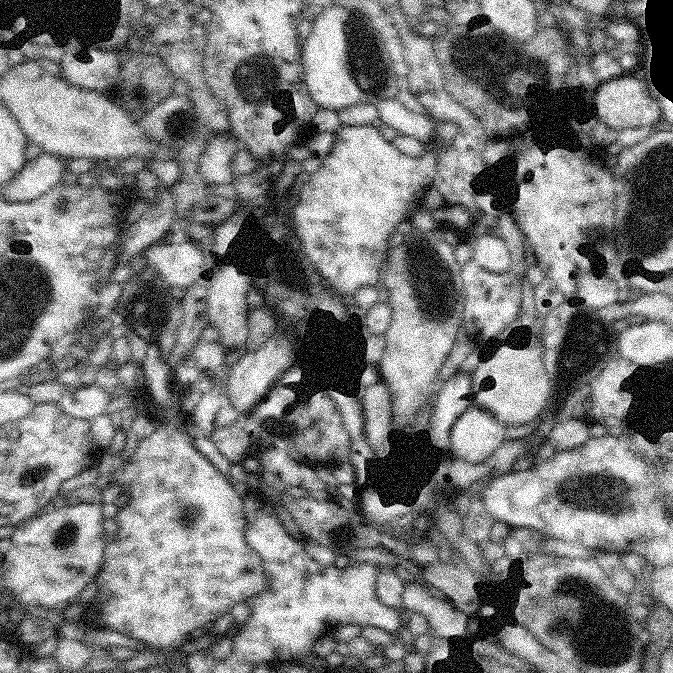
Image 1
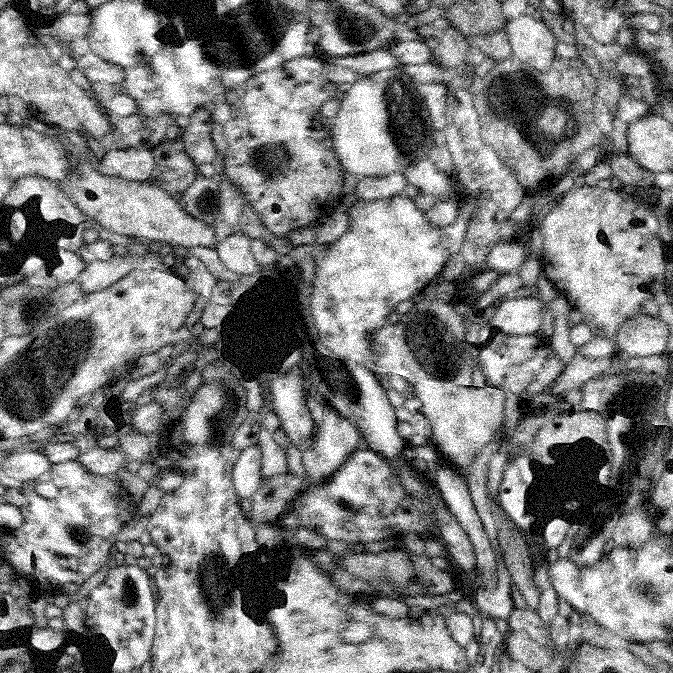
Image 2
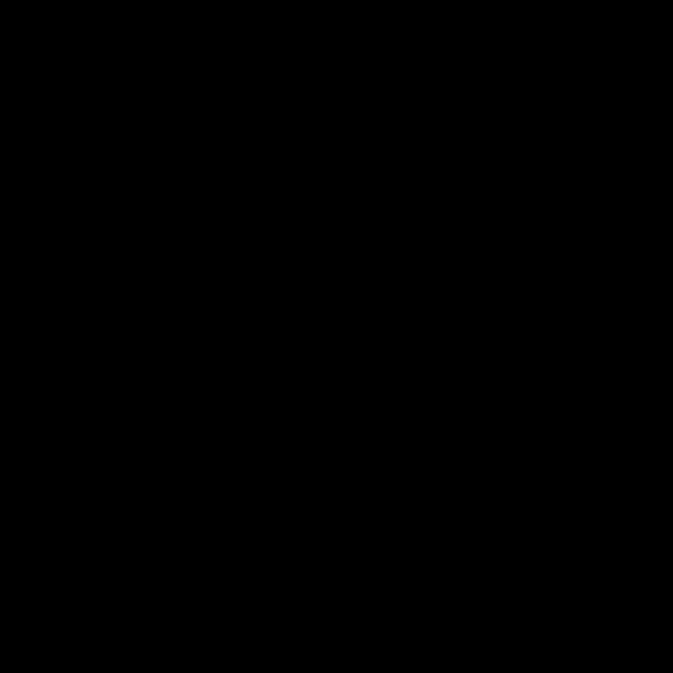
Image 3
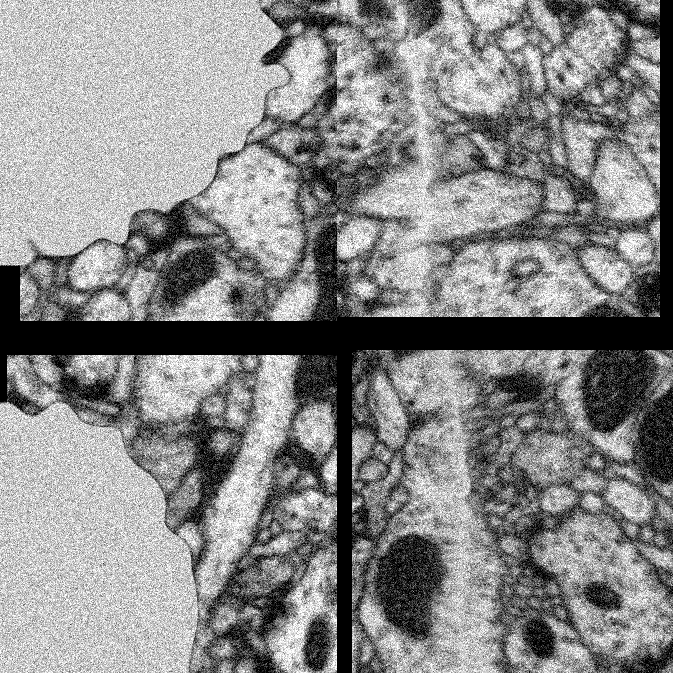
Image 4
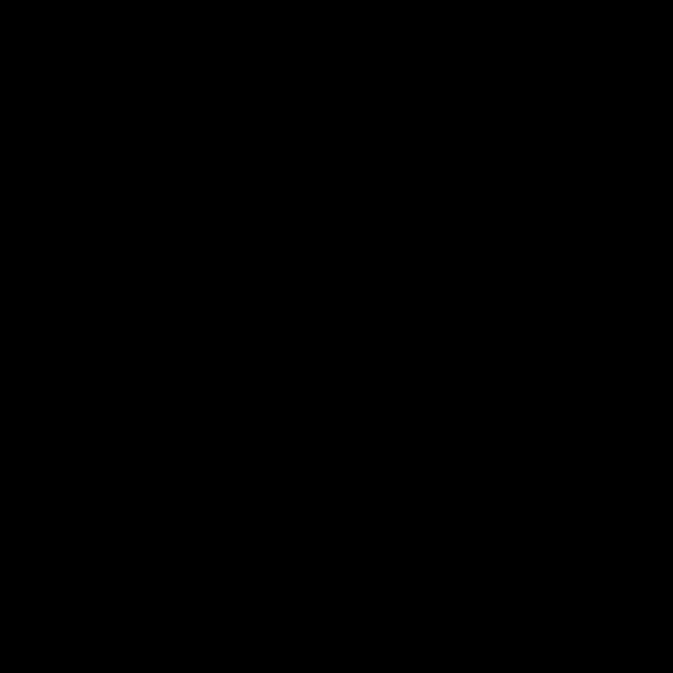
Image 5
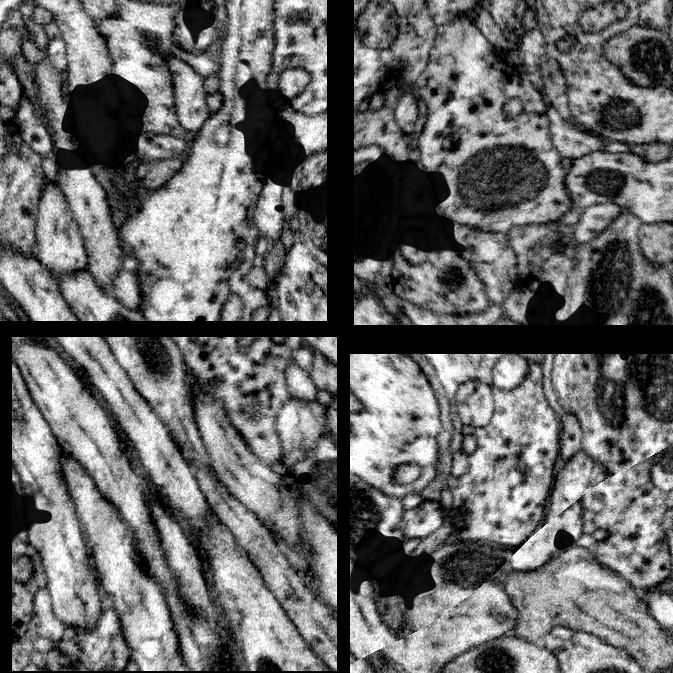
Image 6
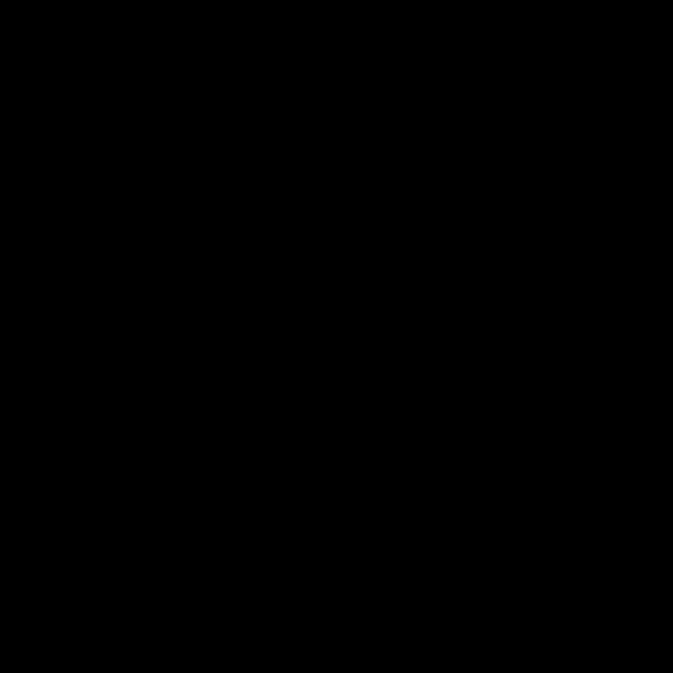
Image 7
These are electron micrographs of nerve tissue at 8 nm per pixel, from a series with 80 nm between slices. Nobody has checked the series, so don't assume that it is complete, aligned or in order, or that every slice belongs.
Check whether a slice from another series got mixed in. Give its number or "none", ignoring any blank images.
6

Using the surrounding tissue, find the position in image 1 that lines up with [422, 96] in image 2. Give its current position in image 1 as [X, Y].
[378, 33]

